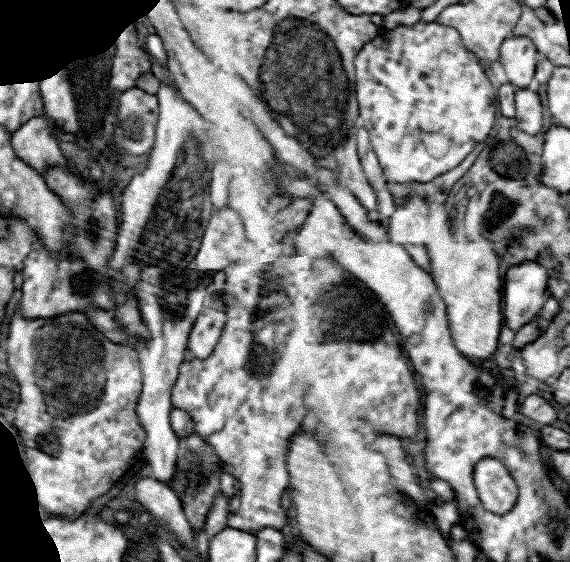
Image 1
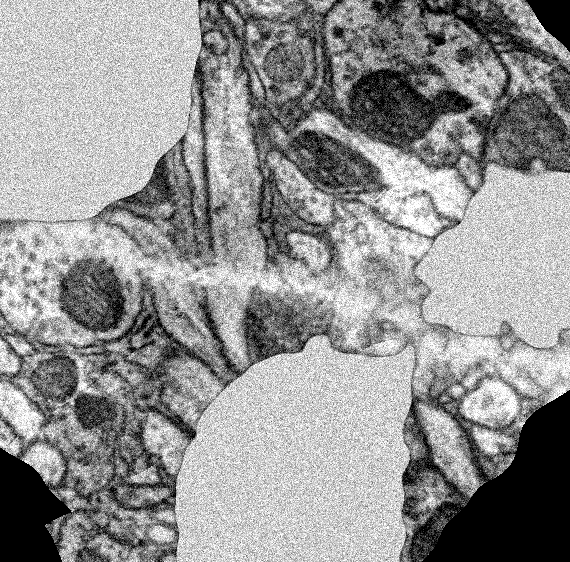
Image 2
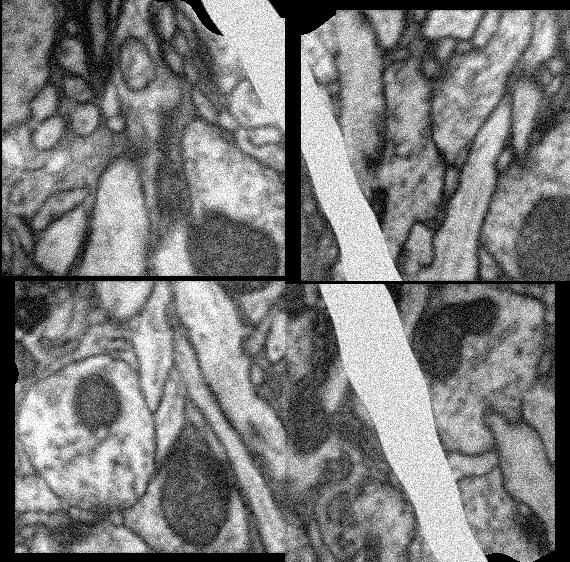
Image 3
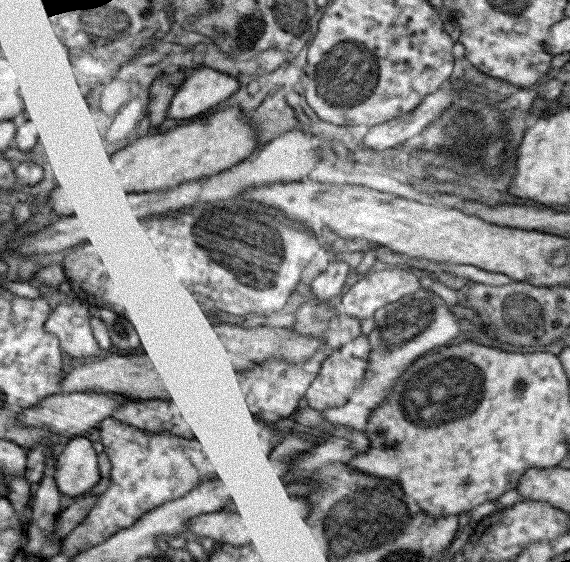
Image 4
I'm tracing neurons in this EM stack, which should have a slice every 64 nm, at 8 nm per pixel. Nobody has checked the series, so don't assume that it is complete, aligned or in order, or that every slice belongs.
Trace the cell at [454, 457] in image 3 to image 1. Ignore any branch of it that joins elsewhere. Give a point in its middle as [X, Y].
[32, 142]

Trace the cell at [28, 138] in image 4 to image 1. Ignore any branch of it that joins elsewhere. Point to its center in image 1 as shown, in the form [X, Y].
[566, 387]

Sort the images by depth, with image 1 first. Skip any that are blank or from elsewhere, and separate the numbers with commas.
1, 3, 2, 4

